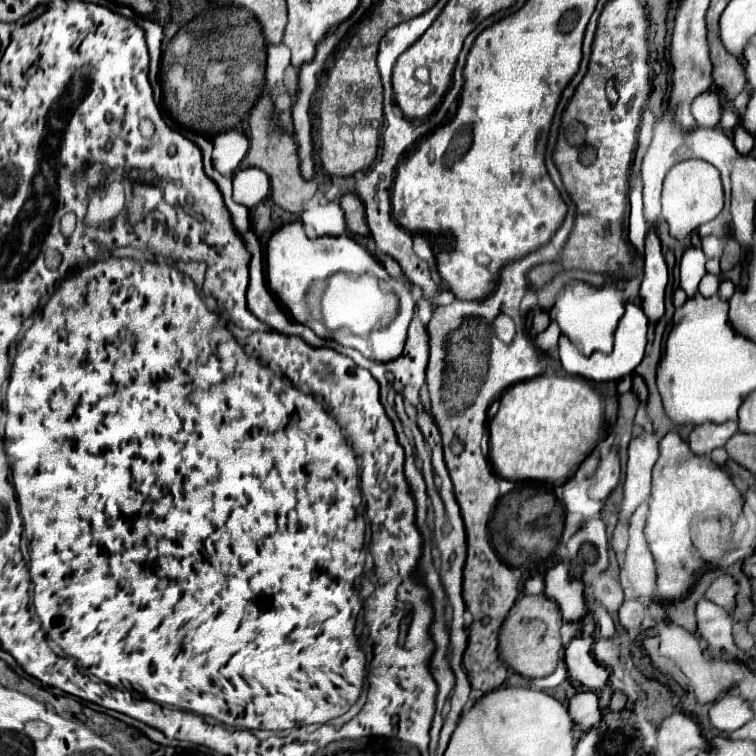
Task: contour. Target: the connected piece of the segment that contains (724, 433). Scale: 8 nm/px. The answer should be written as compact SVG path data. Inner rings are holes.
M726 422L722 426L696 426L688 438L688 446L696 456L708 456L712 450L722 448L736 430L738 426L734 422Z

